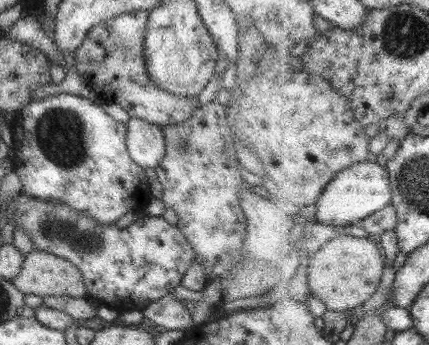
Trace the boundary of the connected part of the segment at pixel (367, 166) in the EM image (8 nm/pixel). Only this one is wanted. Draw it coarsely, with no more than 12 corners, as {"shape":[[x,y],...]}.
{"shape":[[353,164],[314,208],[323,225],[361,223],[392,205],[386,167]]}

